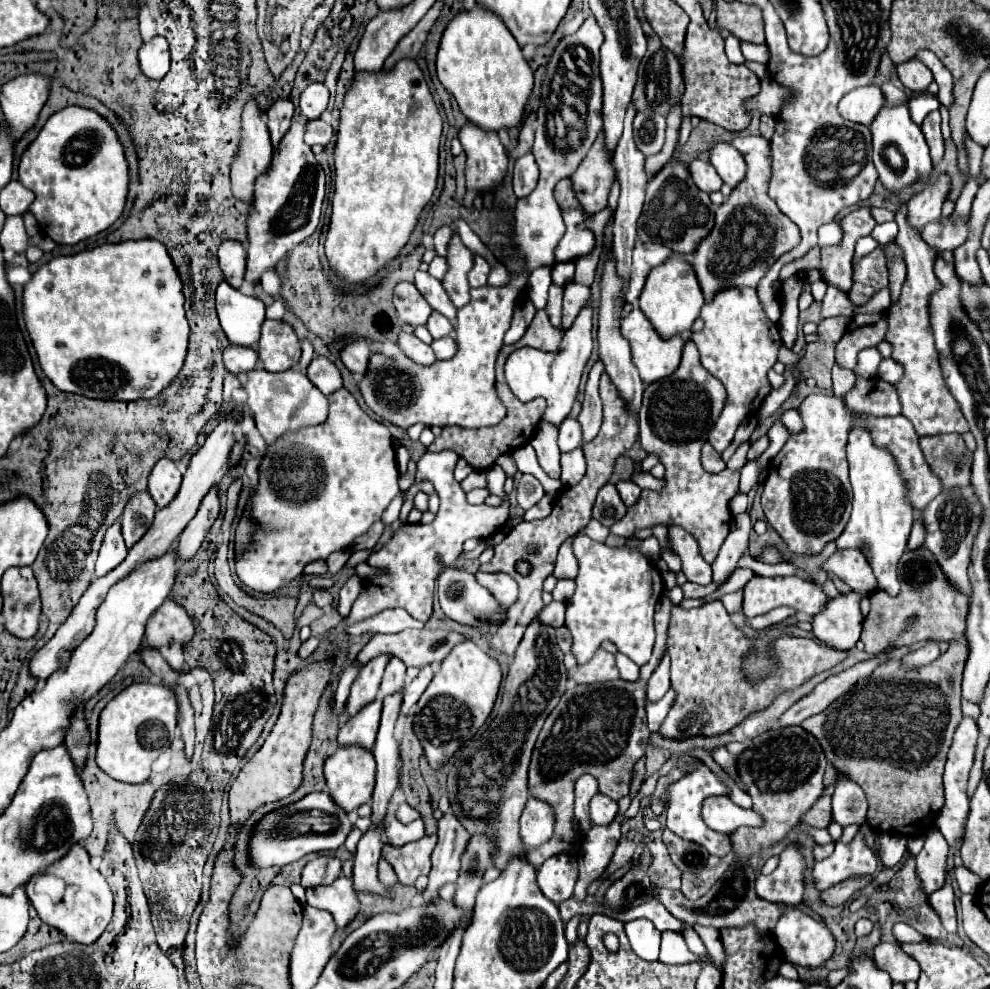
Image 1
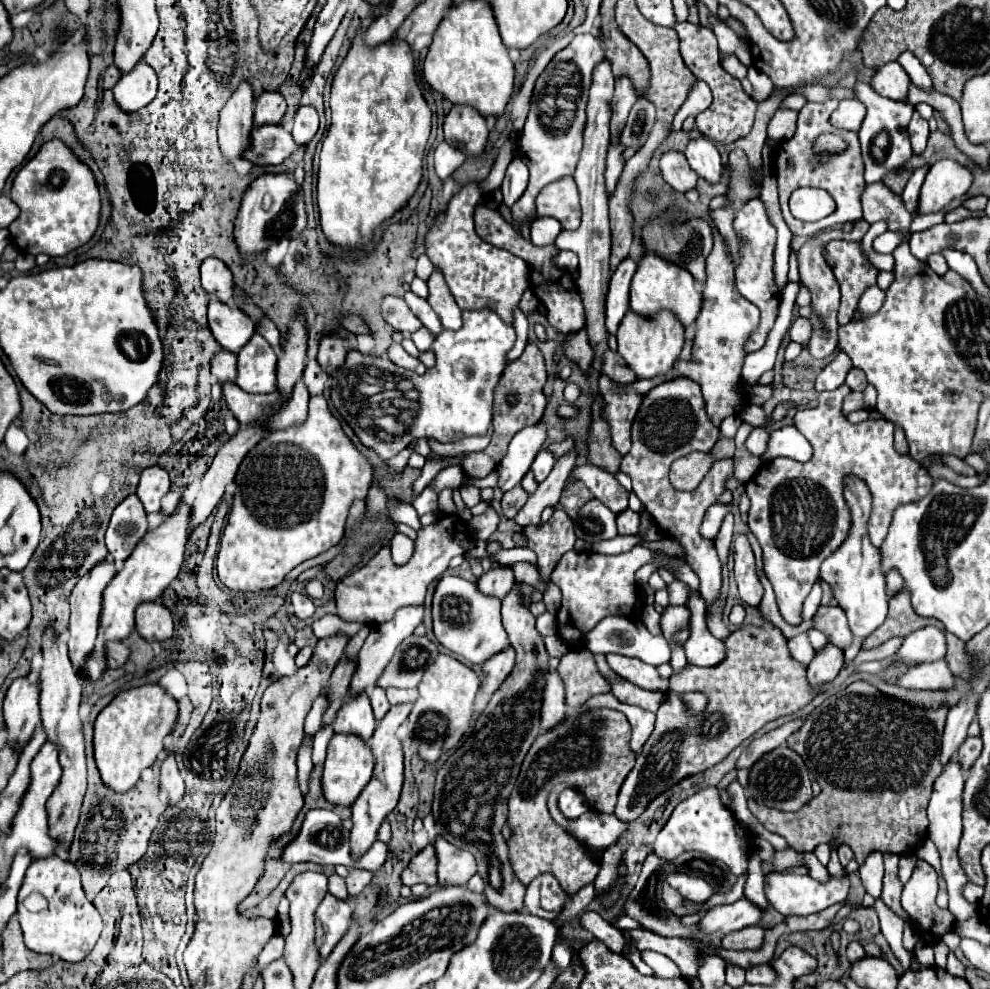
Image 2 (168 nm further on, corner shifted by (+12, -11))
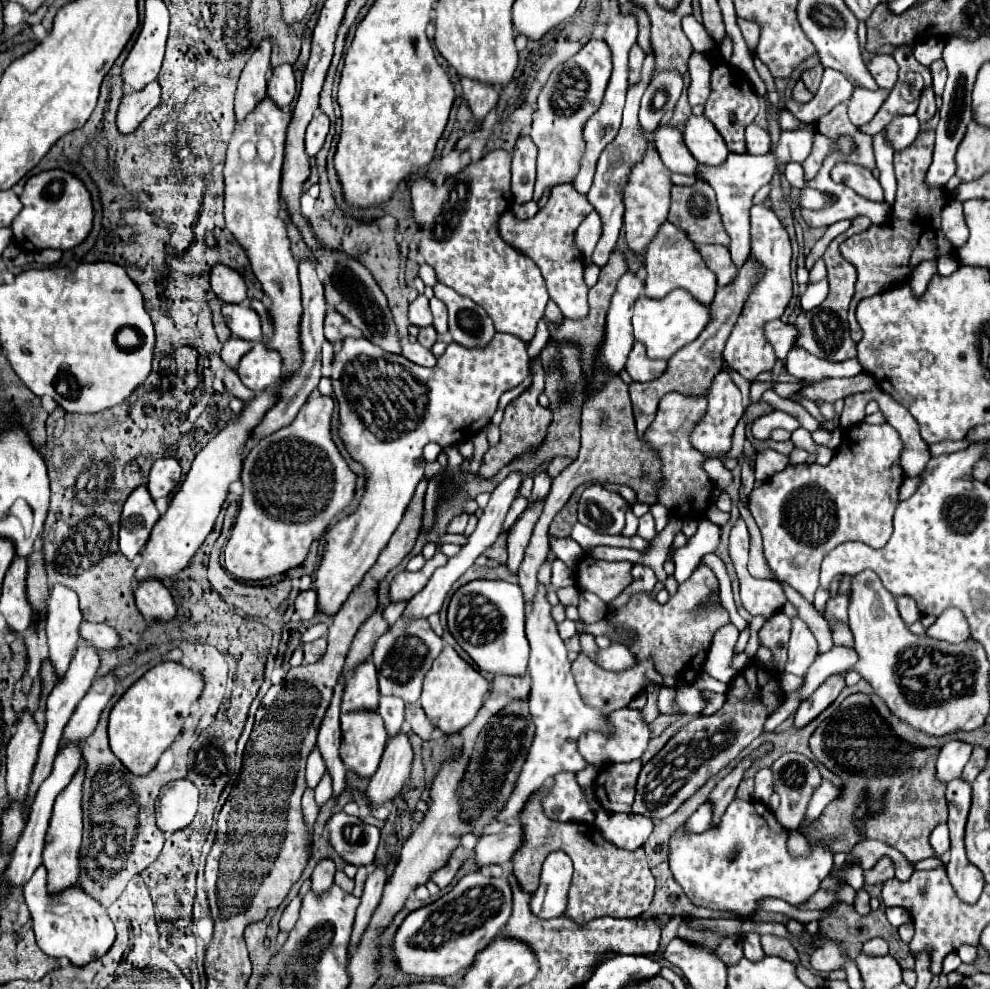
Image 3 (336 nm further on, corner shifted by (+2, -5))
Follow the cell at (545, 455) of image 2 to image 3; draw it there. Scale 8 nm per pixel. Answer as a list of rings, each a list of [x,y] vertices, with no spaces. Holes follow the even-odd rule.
[[[545,469],[545,471],[541,471],[541,473],[535,475],[535,487],[533,487],[533,493],[529,497],[529,503],[535,501],[535,499],[545,497],[549,493],[549,489],[551,489],[551,475]]]

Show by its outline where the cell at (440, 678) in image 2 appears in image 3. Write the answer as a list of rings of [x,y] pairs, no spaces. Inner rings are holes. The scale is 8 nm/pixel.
[[[445,647],[425,675],[421,705],[429,721],[433,721],[433,725],[441,729],[445,735],[451,735],[461,731],[465,725],[469,725],[475,719],[477,711],[483,705],[487,689],[489,689],[489,681],[473,665],[461,659],[453,647]]]

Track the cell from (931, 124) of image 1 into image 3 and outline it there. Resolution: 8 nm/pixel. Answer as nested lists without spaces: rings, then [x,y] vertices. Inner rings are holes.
[[[923,89],[921,93],[921,103],[919,103],[919,109],[917,109],[917,117],[921,123],[927,123],[933,115],[937,113],[937,107],[935,107],[935,95],[933,95],[933,89]]]

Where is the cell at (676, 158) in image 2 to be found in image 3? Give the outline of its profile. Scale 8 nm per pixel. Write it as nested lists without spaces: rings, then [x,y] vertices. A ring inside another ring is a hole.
[[[657,127],[655,131],[655,145],[657,151],[671,173],[695,175],[699,163],[689,153],[683,135],[673,127]]]

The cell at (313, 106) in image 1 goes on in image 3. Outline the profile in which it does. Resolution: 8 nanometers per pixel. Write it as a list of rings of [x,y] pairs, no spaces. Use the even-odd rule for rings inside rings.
[[[319,111],[311,119],[311,123],[307,127],[307,133],[305,133],[305,147],[307,147],[309,157],[315,157],[319,153],[327,133],[329,133],[329,117],[323,111]]]

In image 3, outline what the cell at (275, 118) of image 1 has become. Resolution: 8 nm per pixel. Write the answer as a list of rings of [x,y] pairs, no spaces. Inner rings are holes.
[[[279,65],[277,69],[271,71],[271,79],[267,83],[267,97],[277,105],[277,107],[289,107],[293,97],[295,97],[295,77],[293,77],[293,67],[291,65]]]

